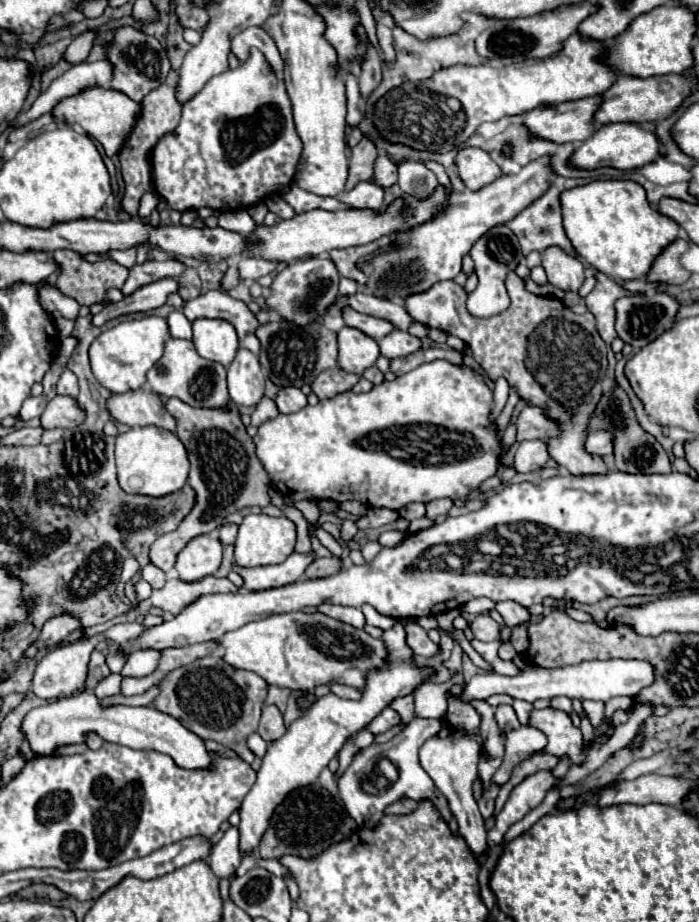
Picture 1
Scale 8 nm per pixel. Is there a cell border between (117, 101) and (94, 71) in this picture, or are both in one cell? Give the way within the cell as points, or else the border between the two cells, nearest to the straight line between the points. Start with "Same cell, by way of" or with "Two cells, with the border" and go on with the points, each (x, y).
Two cells, with the border (51, 113), (53, 106), (59, 100), (77, 94), (83, 88), (88, 88), (89, 86), (110, 87)

